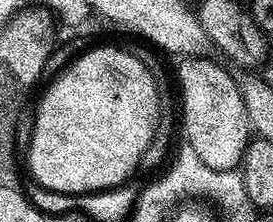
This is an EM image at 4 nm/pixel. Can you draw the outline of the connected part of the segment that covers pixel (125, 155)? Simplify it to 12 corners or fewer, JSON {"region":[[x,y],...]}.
{"region":[[87,50],[26,146],[56,194],[125,185],[158,129],[147,64]]}

